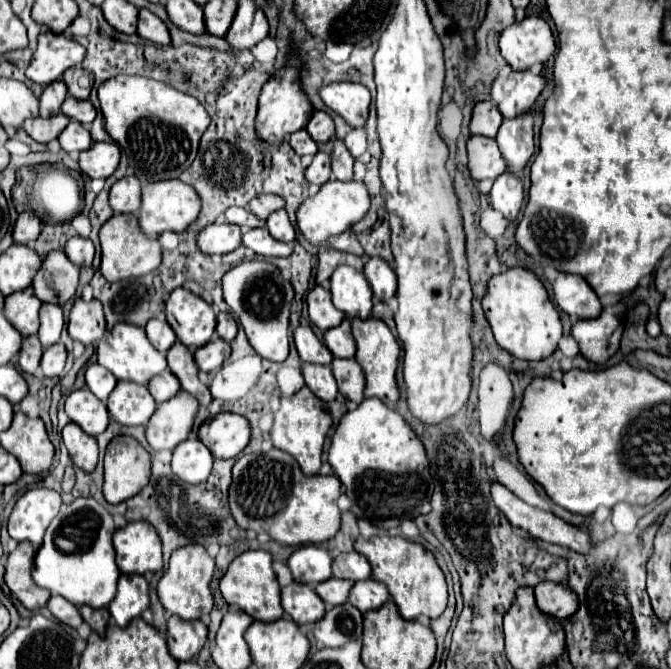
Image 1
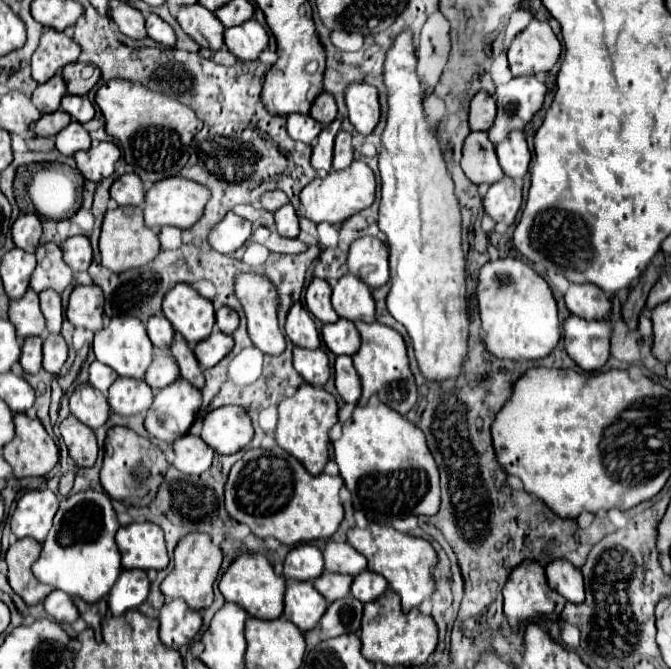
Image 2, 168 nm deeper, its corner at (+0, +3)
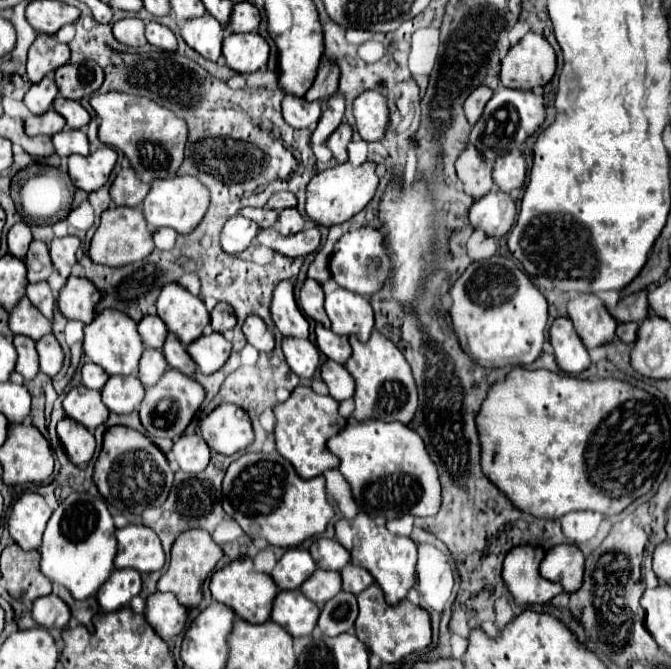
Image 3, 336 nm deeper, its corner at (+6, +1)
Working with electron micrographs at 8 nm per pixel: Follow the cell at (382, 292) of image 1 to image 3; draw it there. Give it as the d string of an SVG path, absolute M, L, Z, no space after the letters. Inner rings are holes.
M359 227L359 229L347 231L335 243L335 251L329 261L329 271L331 271L331 277L337 281L337 285L363 297L369 297L381 291L385 281L391 277L391 257L387 255L389 251L383 241L385 241L383 233L373 227Z

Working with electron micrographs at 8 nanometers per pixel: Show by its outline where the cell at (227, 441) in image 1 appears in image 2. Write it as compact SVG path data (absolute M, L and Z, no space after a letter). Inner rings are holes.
M219 407L205 415L201 439L221 455L231 455L249 445L253 427L243 407Z

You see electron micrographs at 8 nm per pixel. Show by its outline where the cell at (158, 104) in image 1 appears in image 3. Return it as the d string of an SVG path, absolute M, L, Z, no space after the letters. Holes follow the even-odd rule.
M99 93L91 97L91 107L101 117L99 141L121 149L137 171L139 179L151 183L155 179L173 177L183 163L183 151L187 143L187 123L173 111L159 107L151 99L127 95L127 93Z

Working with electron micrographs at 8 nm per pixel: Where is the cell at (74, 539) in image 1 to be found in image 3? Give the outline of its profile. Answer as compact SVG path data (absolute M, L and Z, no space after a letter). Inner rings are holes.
M71 493L63 499L47 523L39 553L43 575L47 575L53 583L67 587L75 599L95 595L111 575L117 553L115 525L105 501L91 497L89 493Z

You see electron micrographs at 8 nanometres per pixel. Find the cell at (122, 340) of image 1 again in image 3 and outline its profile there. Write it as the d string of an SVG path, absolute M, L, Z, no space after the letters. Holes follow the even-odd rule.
M107 309L97 313L95 319L89 325L85 325L83 351L93 363L101 365L109 375L135 375L137 363L143 353L141 337L137 333L137 323L129 315L123 315L123 311Z

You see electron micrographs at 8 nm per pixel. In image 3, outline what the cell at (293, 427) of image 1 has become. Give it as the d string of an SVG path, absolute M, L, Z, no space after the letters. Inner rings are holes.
M299 385L297 389L293 389L291 397L285 403L279 403L275 407L275 417L277 417L275 425L277 451L287 461L291 461L299 477L311 479L323 475L323 471L327 469L339 467L339 459L333 457L333 453L327 449L327 439L337 435L347 425L347 421L339 415L339 403L333 397L317 395L313 393L311 387Z

